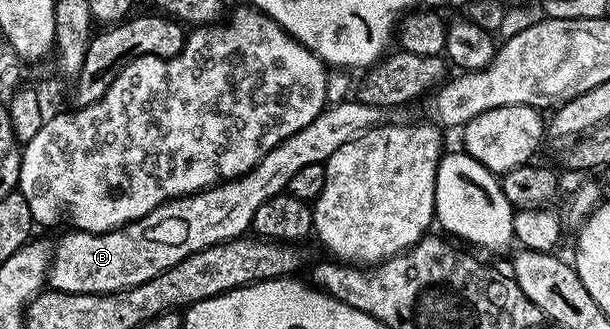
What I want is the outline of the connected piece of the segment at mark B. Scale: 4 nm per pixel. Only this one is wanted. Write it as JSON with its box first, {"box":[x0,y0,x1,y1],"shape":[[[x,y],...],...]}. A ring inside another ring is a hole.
{"box":[50,99,388,293],"shape":[[[346,99],[339,105],[328,104],[313,123],[286,137],[242,177],[218,182],[187,197],[175,197],[149,211],[149,215],[119,229],[110,229],[108,233],[70,231],[59,242],[54,242],[50,288],[66,293],[116,293],[161,275],[161,271],[205,247],[244,236],[251,229],[257,207],[261,207],[265,199],[273,199],[273,195],[284,192],[301,167],[326,163],[337,147],[345,147],[353,138],[384,124],[387,116],[388,110],[358,99]]]}

